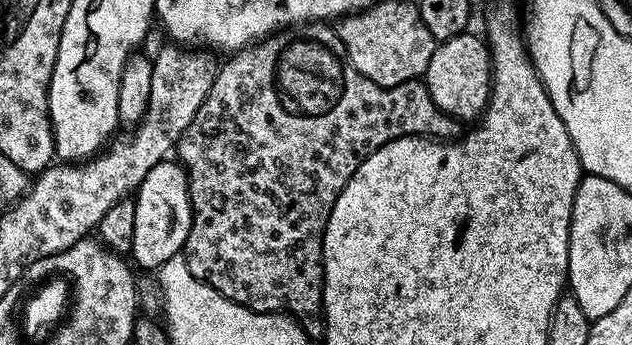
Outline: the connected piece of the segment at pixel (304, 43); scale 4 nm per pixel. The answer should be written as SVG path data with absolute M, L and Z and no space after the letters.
M310 22L294 27L289 31L282 30L272 36L265 37L265 39L260 41L260 43L258 43L256 46L250 46L236 54L230 55L226 60L229 61L222 65L221 71L218 73L218 77L213 81L211 90L203 102L203 106L201 106L196 112L196 116L191 122L191 126L189 126L188 130L184 133L184 135L181 136L181 140L175 149L176 155L179 154L180 156L178 157L180 163L184 165L189 176L189 197L191 198L191 206L193 207L193 225L191 226L189 237L187 238L187 242L185 243L185 247L183 249L185 261L187 262L187 266L191 270L191 274L194 278L203 281L204 284L210 284L212 288L219 290L231 302L241 304L253 312L280 312L288 314L294 318L302 318L301 316L320 317L323 312L321 307L321 291L323 290L323 282L325 281L325 262L321 259L321 255L323 254L323 238L325 237L325 231L327 230L327 222L331 218L331 210L335 206L335 202L339 198L339 194L343 190L343 186L347 186L347 182L355 174L355 170L363 163L367 155L365 144L363 141L361 141L361 139L363 139L365 136L365 124L373 124L374 141L372 143L380 146L387 143L389 140L397 140L401 136L428 136L430 138L436 138L439 140L452 140L462 135L462 121L455 120L452 116L446 116L445 113L439 111L435 106L435 102L431 98L431 94L427 90L427 86L420 79L408 80L407 82L403 82L394 88L384 88L375 82L371 82L371 78L359 75L357 71L355 71L355 69L349 65L348 60L343 58L341 39L337 37L336 27L330 26L325 22Z

